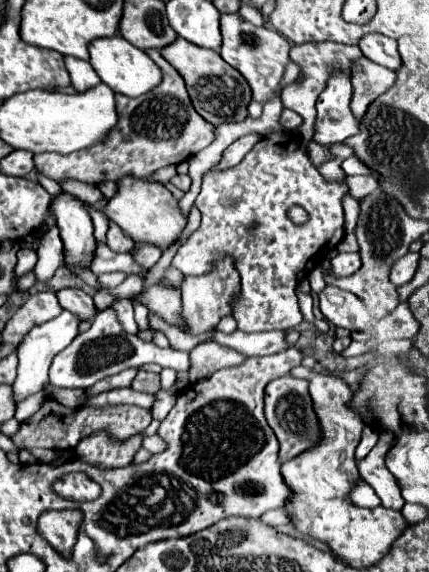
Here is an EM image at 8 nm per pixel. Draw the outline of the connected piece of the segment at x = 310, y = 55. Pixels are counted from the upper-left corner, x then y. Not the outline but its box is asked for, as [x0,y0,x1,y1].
[281,42,361,140]

